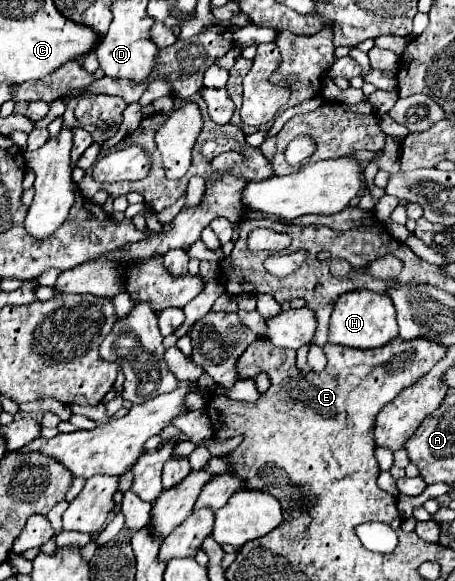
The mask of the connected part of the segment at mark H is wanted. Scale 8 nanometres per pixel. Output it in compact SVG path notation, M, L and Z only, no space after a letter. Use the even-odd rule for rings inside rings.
M349 291L343 293L333 307L329 323L329 343L355 349L377 349L393 341L397 333L399 329L395 321L395 307L387 295L379 295L373 291Z

